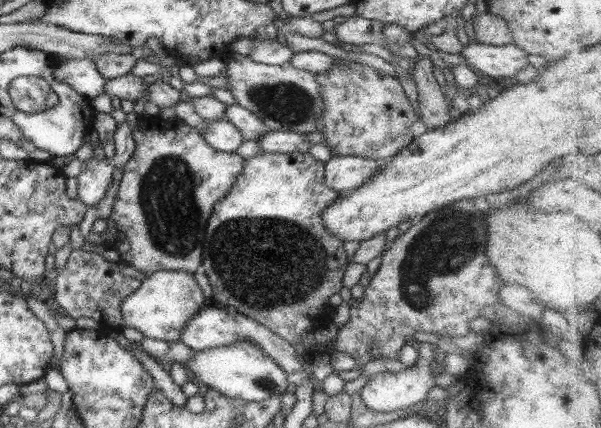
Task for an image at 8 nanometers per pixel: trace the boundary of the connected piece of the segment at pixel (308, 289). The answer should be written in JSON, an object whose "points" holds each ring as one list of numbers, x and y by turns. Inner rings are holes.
{"points":[[305,152,255,154,244,160,243,168,240,173,237,173,230,189,220,199,217,199,213,205,212,213,205,225,206,239,204,241,206,243,203,245,200,270,207,276,212,289,213,300,233,307,239,315,260,323,268,331,284,339,302,357,304,362,301,370,306,371,308,374,311,374,309,367,311,351,305,352,303,350,302,336,305,337,306,333,314,333,314,330,320,326,328,325,327,321,333,311,333,308,328,303,328,298,331,295,339,294,340,290,342,290,340,279,342,279,348,263,345,251,342,248,343,242,328,233,328,230,323,227,319,216,320,212,336,198,338,198,337,193,323,185,323,162,314,160,310,154]]}

